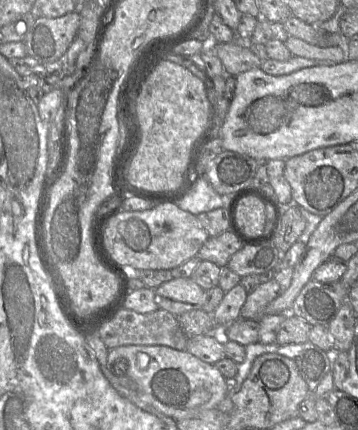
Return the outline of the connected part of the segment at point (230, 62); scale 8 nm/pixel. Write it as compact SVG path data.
M235 42L214 44L214 51L221 60L225 71L231 76L237 76L251 69L260 68L262 63L249 49Z

